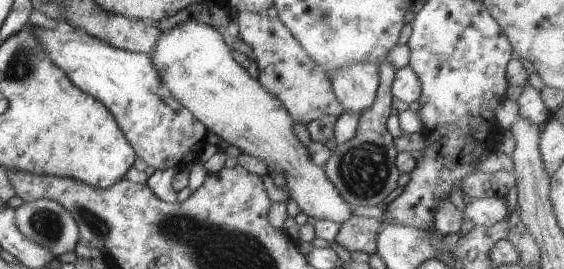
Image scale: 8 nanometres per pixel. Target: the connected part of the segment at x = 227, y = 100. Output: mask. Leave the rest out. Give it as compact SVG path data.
M191 20L176 24L166 32L160 32L160 36L154 42L149 54L152 66L156 68L156 74L160 76L160 82L168 88L172 98L182 108L186 108L198 122L204 125L208 133L212 132L220 140L238 148L241 153L264 161L268 168L267 172L280 172L284 176L285 185L288 186L288 198L294 200L306 216L312 216L317 221L332 220L341 225L352 215L349 204L338 196L334 186L328 182L328 178L324 174L324 166L312 164L312 160L308 158L306 146L296 140L296 136L292 132L293 121L280 100L276 96L272 96L270 92L266 92L257 78L252 78L232 58L231 51L215 28Z

